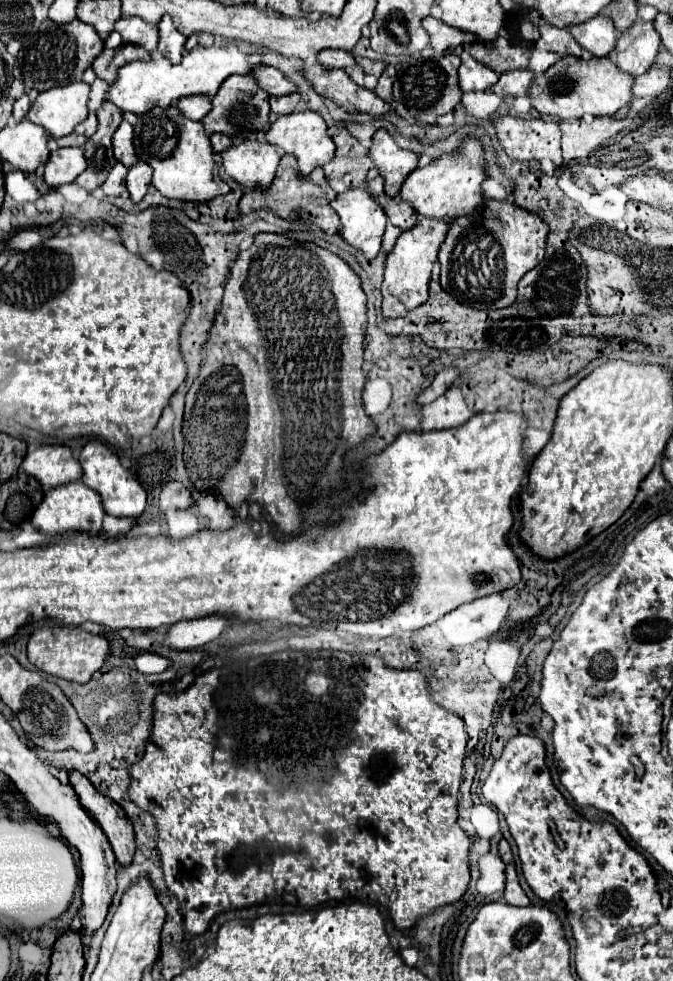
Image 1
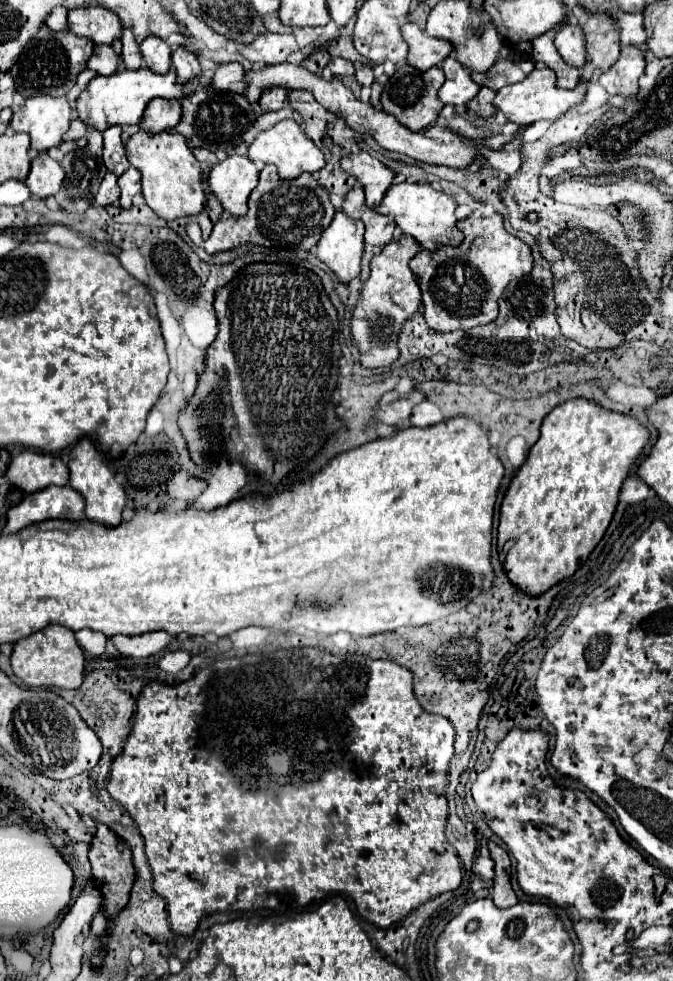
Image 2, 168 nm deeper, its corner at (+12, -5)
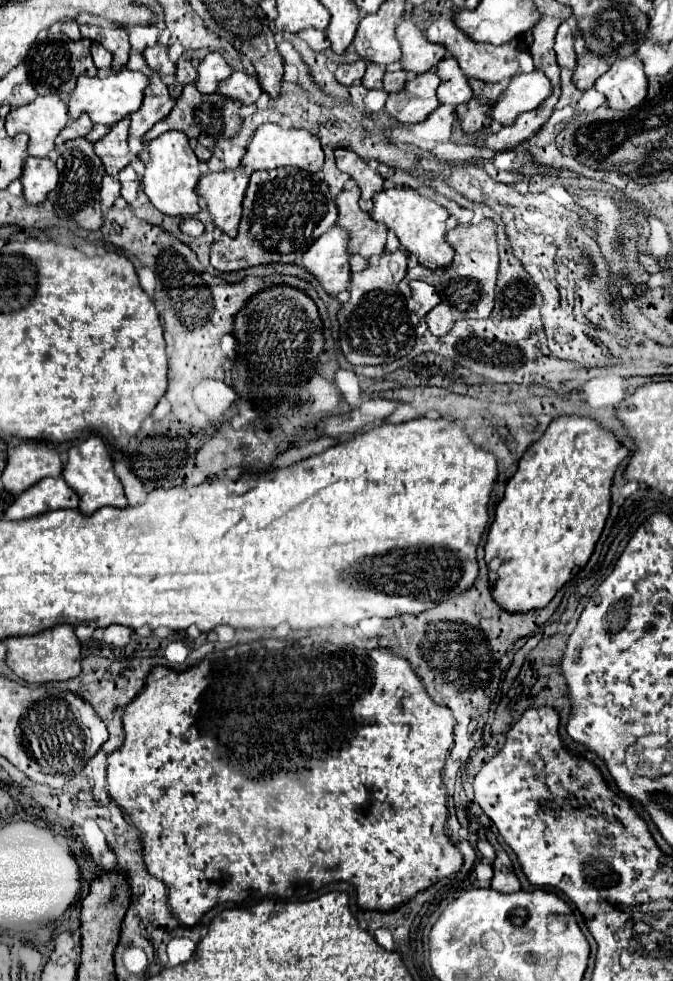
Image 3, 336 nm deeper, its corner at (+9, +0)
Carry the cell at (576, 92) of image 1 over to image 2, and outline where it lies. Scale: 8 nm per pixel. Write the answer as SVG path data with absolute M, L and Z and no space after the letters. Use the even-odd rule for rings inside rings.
M546 67L546 69L534 69L524 81L514 83L514 85L506 85L502 87L496 97L494 97L494 107L498 111L502 111L506 115L508 121L516 123L516 125L530 125L538 119L548 119L554 121L556 117L564 115L572 105L578 105L584 101L586 95L586 83L578 83L576 89L568 91L568 89L558 89L556 87L556 75Z

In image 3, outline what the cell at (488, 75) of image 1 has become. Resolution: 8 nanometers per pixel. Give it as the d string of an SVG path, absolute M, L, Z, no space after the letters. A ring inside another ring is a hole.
M451 56L443 58L437 64L437 74L441 78L441 84L437 88L437 98L441 104L459 106L473 98L469 78L459 70L459 64L455 62L455 58L451 58Z

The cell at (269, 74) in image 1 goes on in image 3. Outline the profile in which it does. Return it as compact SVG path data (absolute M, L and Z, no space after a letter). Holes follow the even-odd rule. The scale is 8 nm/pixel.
M211 52L201 62L201 80L197 78L197 90L203 94L217 92L217 86L221 80L225 80L229 74L233 74L233 68L227 64L227 60L219 52Z

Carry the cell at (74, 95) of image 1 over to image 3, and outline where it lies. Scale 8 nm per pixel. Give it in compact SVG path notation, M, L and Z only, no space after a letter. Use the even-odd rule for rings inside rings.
M47 94L37 96L25 106L11 108L5 120L5 130L9 136L19 132L29 134L29 154L43 158L55 148L55 138L67 122L67 102L59 94Z

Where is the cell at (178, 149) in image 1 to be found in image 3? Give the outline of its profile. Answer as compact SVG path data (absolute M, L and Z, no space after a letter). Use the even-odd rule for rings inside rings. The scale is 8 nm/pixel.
M165 132L155 140L143 142L143 152L139 154L145 164L143 174L143 192L149 196L151 204L167 216L195 216L199 214L199 196L197 182L201 178L199 160L189 146L189 138L183 132Z

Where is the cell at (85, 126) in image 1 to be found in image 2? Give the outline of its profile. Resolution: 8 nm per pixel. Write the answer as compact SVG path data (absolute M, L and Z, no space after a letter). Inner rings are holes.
M74 119L74 121L70 123L70 129L68 129L66 134L64 134L63 141L78 141L80 137L84 137L84 135L86 135L86 131L88 131L86 123L84 123L84 121L80 121L80 119Z

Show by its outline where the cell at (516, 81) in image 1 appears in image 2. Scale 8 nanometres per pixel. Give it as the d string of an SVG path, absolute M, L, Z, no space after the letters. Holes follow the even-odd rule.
M482 87L482 89L478 91L478 95L468 103L468 111L476 113L478 117L484 117L484 119L494 117L494 115L496 115L496 107L492 105L494 95L496 95L496 91L492 91L492 89L488 89L488 87Z

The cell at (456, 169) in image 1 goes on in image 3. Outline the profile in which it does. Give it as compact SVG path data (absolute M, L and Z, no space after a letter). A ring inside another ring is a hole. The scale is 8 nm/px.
M389 188L373 196L373 220L383 222L389 230L393 230L407 252L417 254L419 262L427 268L443 268L453 260L451 244L447 242L445 222L449 212L445 206L421 196L413 188Z

